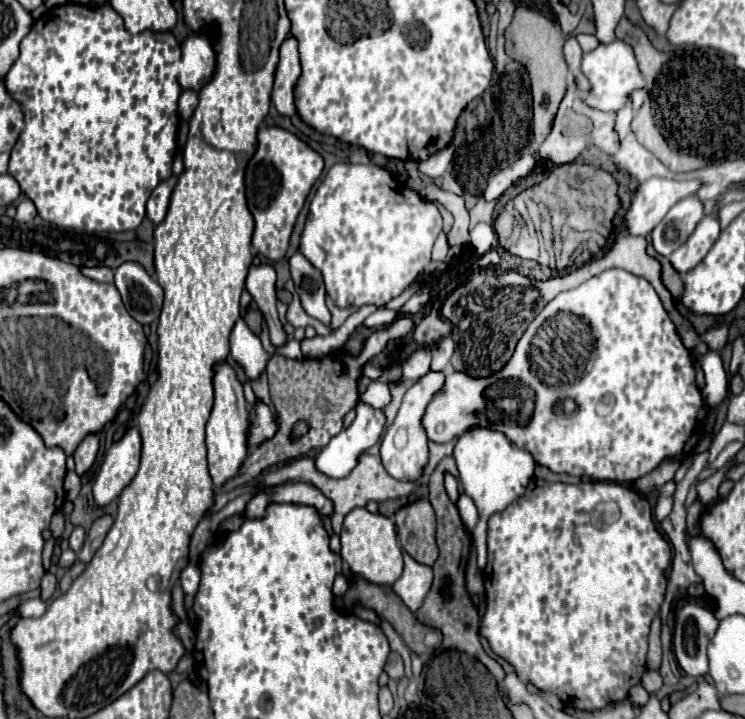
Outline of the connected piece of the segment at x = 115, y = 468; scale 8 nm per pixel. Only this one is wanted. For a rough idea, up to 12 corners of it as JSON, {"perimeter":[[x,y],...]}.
{"perimeter":[[131,426],[111,446],[95,477],[93,498],[107,506],[139,470],[141,436]]}

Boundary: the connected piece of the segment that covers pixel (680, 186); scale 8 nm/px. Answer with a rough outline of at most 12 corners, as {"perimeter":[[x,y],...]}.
{"perimeter":[[649,178],[623,216],[625,232],[649,236],[697,180]]}

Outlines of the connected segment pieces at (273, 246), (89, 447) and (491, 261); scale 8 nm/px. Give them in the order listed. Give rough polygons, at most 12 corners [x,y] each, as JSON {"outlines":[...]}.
{"outlines":[[[261,128],[245,186],[253,248],[281,262],[323,158]],[[89,434],[75,450],[75,472],[85,474],[97,460],[99,440]],[[489,250],[477,260],[481,270],[495,268],[499,264],[499,254]]]}

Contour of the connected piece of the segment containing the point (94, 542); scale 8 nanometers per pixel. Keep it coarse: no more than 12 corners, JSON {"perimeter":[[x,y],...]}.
{"perimeter":[[111,516],[93,522],[81,552],[81,562],[89,564],[105,534],[113,526]]}

